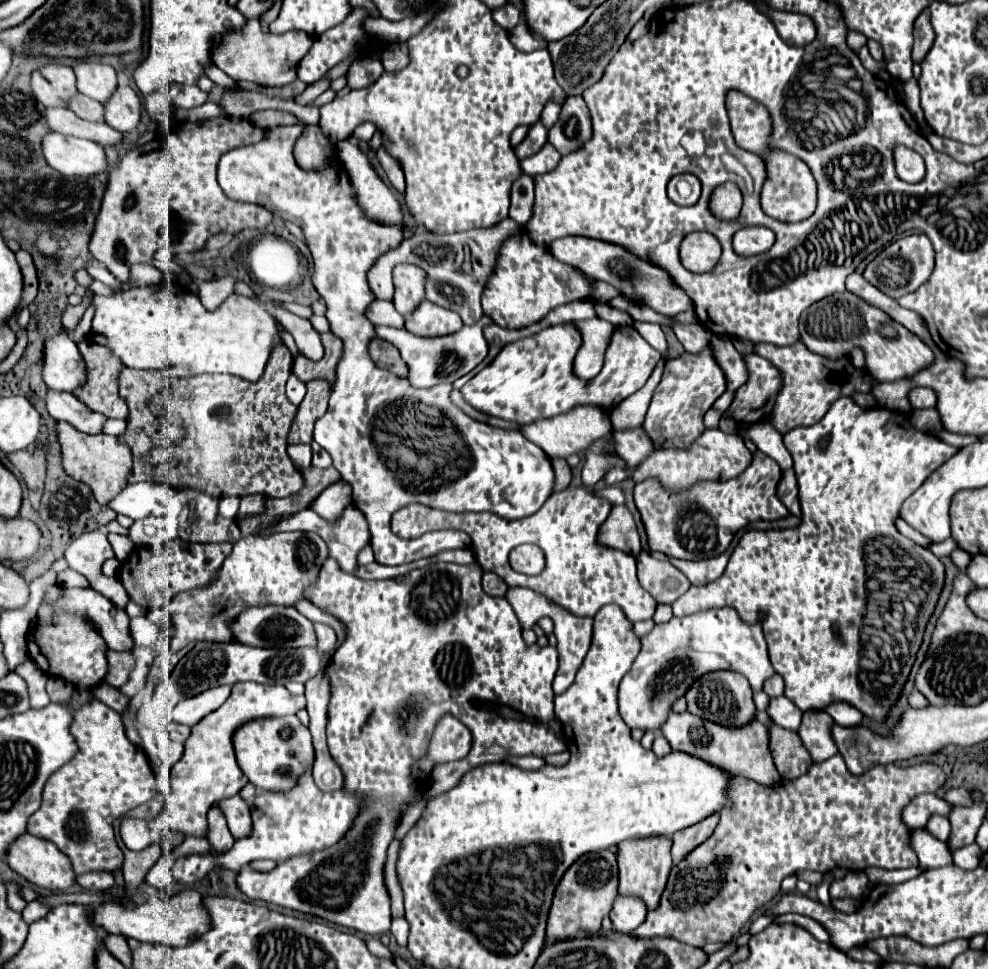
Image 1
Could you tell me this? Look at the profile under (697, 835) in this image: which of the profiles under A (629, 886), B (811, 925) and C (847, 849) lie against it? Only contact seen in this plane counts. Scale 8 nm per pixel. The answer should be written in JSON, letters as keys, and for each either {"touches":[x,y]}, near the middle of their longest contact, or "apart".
{"A":{"touches":[670,850]},"B":"apart","C":{"touches":[701,842]}}

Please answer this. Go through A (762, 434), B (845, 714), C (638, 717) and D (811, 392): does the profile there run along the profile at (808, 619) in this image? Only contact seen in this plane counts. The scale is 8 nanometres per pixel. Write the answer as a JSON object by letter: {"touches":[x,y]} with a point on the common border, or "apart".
{"A":{"touches":[788,451]},"B":{"touches":[847,703]},"C":{"touches":[723,607]},"D":{"touches":[820,419]}}

